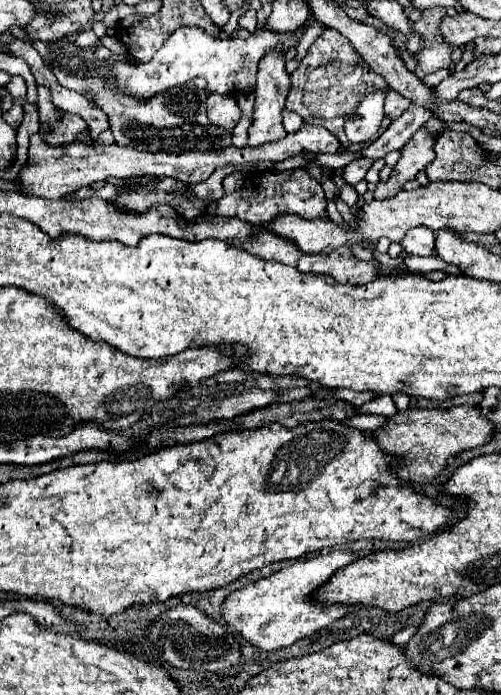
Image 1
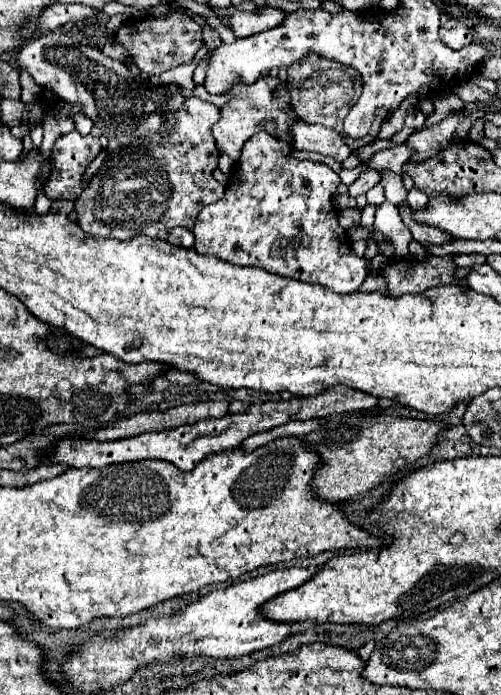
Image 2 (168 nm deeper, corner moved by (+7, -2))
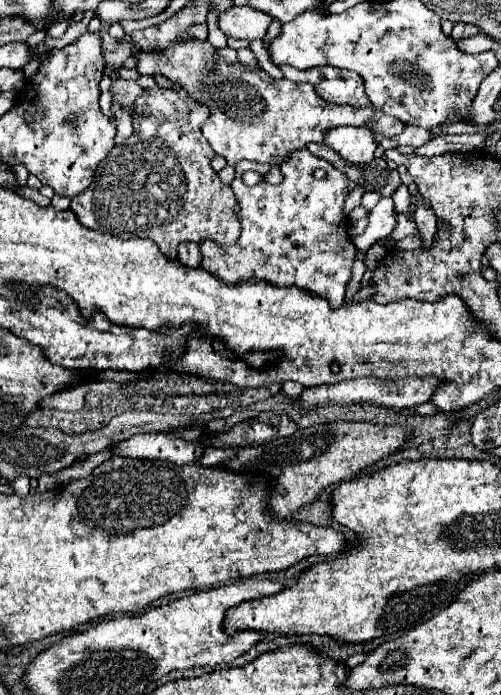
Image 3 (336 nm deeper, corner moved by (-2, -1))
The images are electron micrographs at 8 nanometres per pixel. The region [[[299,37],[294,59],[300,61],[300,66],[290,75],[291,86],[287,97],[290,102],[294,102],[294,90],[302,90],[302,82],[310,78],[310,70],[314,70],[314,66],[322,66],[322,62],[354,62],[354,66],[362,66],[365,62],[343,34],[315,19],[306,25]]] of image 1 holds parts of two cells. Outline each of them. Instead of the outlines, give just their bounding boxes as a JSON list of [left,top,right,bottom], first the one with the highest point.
[[294,19,327,62],[287,28,365,102]]

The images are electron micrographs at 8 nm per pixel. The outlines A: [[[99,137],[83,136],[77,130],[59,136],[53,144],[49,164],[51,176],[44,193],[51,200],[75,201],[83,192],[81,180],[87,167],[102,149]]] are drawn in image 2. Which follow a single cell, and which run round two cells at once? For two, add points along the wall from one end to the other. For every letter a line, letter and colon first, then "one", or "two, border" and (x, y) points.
A: one

